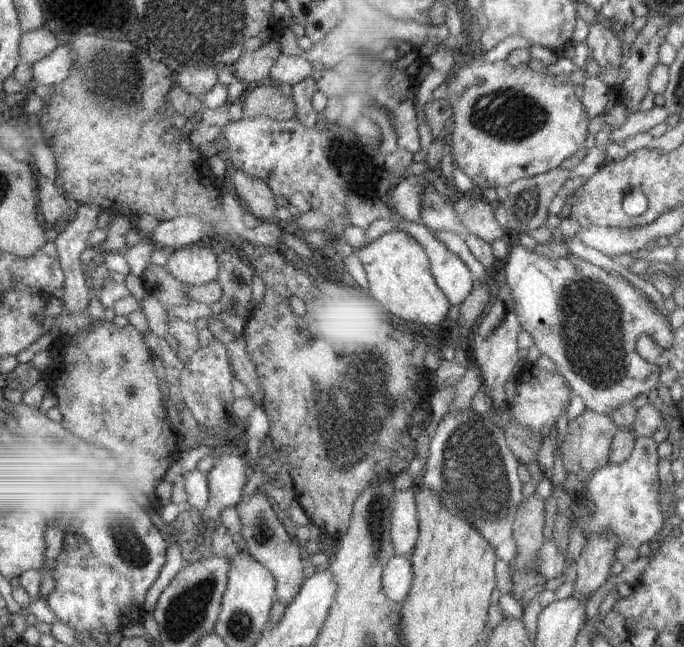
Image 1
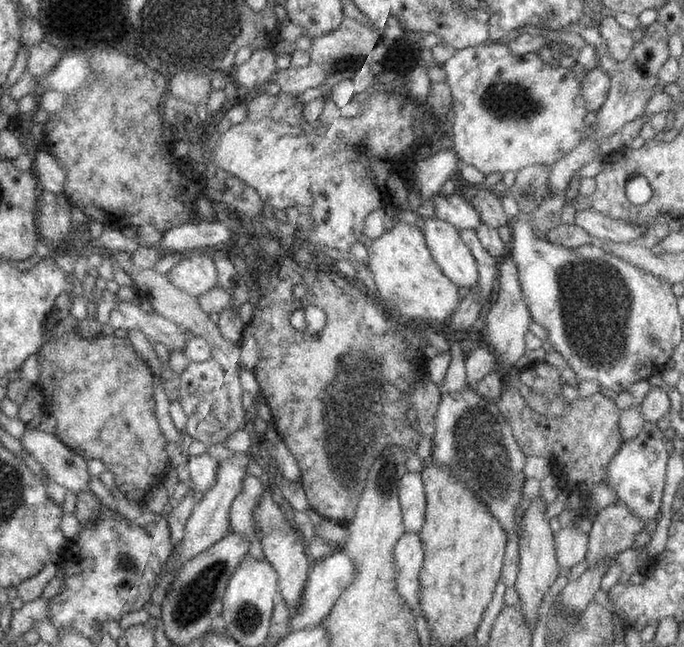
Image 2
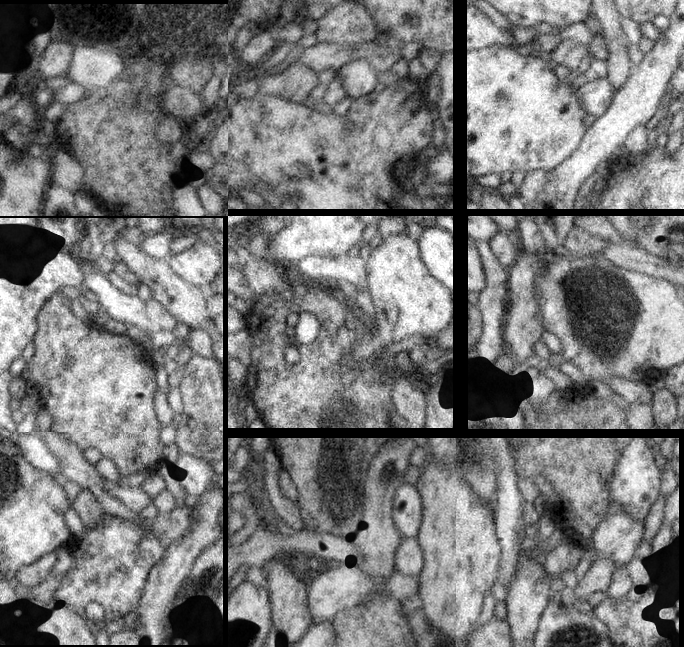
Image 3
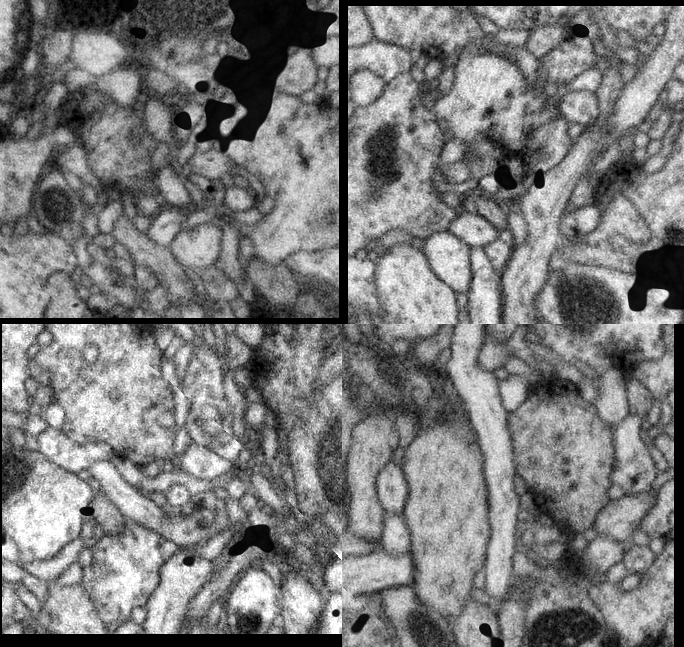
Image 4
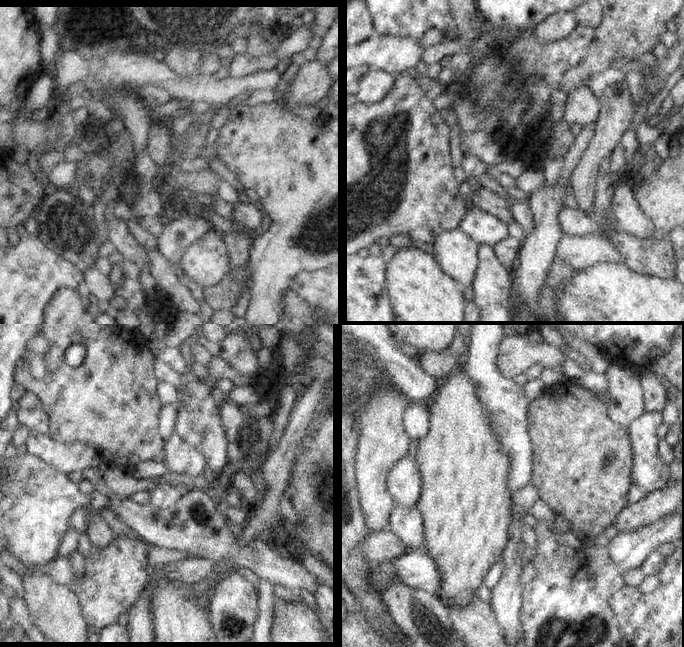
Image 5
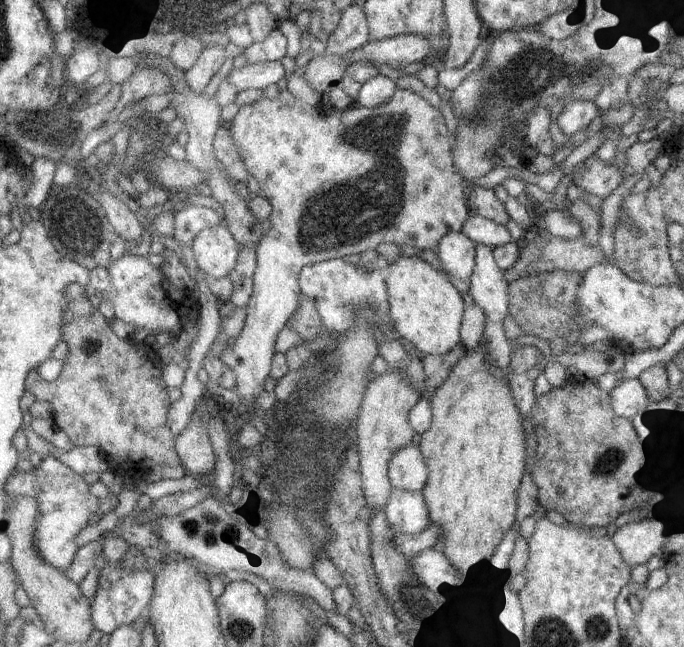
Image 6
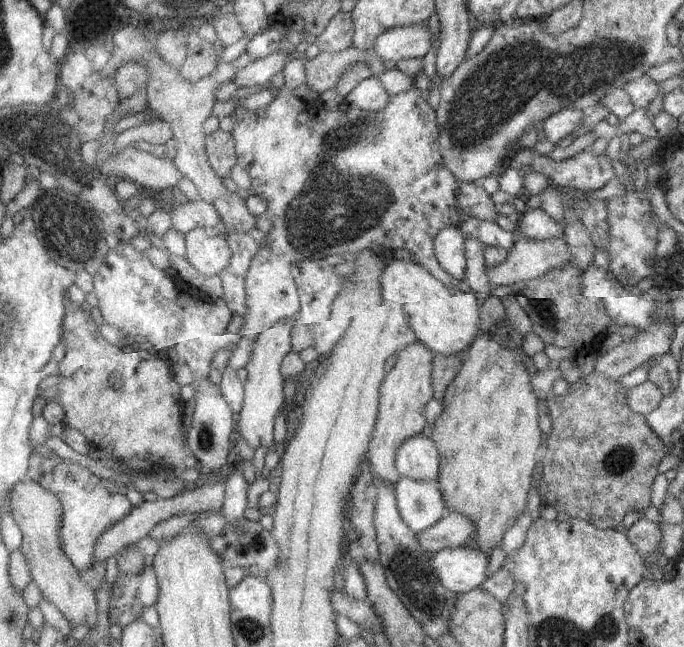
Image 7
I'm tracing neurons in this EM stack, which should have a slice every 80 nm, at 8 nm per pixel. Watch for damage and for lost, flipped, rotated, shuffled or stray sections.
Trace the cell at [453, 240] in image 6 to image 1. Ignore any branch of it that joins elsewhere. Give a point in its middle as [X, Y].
[454, 278]

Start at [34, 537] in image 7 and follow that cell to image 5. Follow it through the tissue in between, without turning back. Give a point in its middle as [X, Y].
[53, 609]

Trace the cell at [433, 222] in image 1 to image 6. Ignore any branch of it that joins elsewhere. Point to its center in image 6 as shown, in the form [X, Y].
[479, 230]

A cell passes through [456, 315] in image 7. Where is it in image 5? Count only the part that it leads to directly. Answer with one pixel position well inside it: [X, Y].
[427, 307]

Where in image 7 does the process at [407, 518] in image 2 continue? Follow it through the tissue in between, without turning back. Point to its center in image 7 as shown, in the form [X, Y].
[417, 460]

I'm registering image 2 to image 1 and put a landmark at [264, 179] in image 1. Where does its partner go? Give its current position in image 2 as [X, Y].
[259, 190]

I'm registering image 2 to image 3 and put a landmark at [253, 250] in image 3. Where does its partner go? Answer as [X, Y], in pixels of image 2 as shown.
[252, 265]

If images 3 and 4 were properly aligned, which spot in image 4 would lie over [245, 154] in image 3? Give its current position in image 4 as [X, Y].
[240, 149]

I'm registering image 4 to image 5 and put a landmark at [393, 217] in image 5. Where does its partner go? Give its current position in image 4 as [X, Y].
[389, 220]

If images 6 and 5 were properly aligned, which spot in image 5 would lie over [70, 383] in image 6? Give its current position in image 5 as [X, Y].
[61, 378]

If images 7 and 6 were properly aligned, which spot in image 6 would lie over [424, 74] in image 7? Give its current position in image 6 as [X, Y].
[435, 73]

